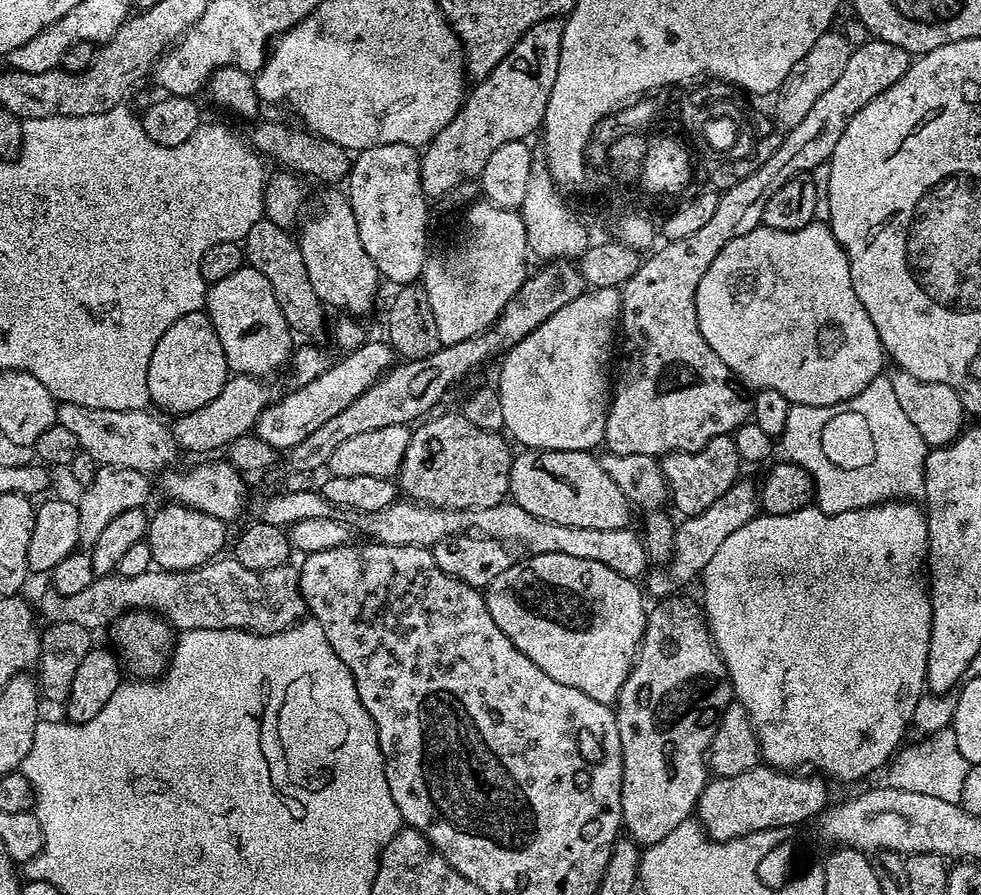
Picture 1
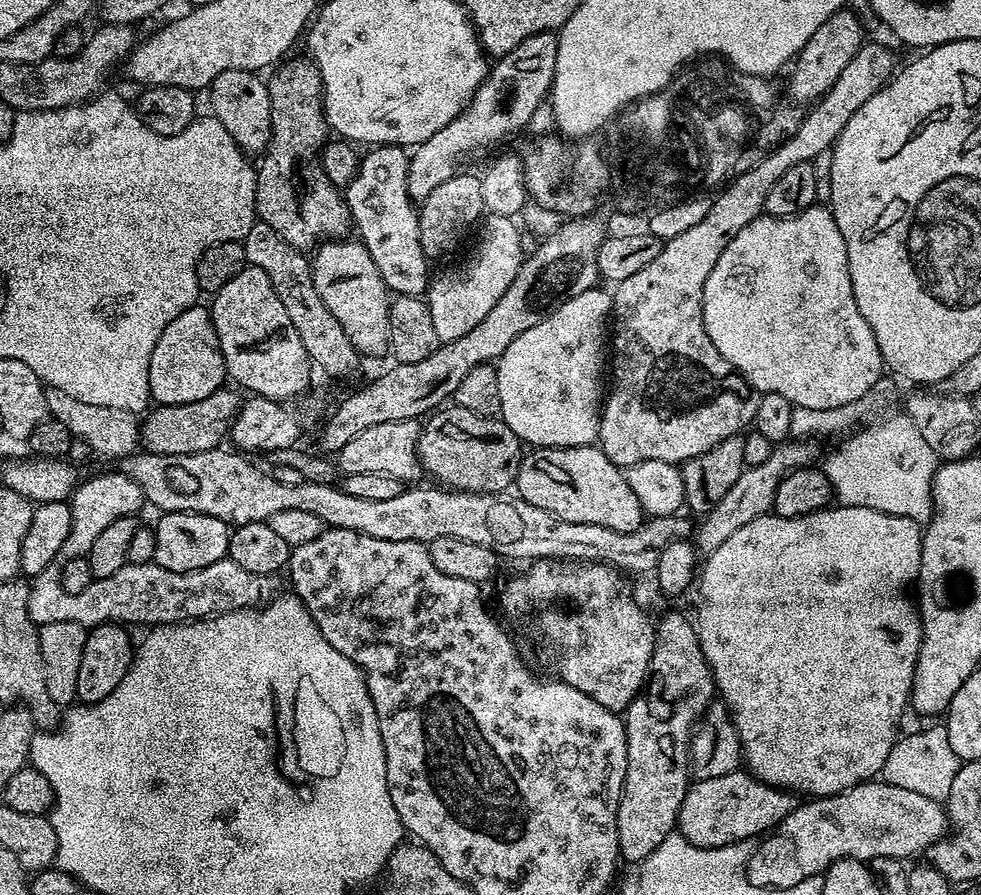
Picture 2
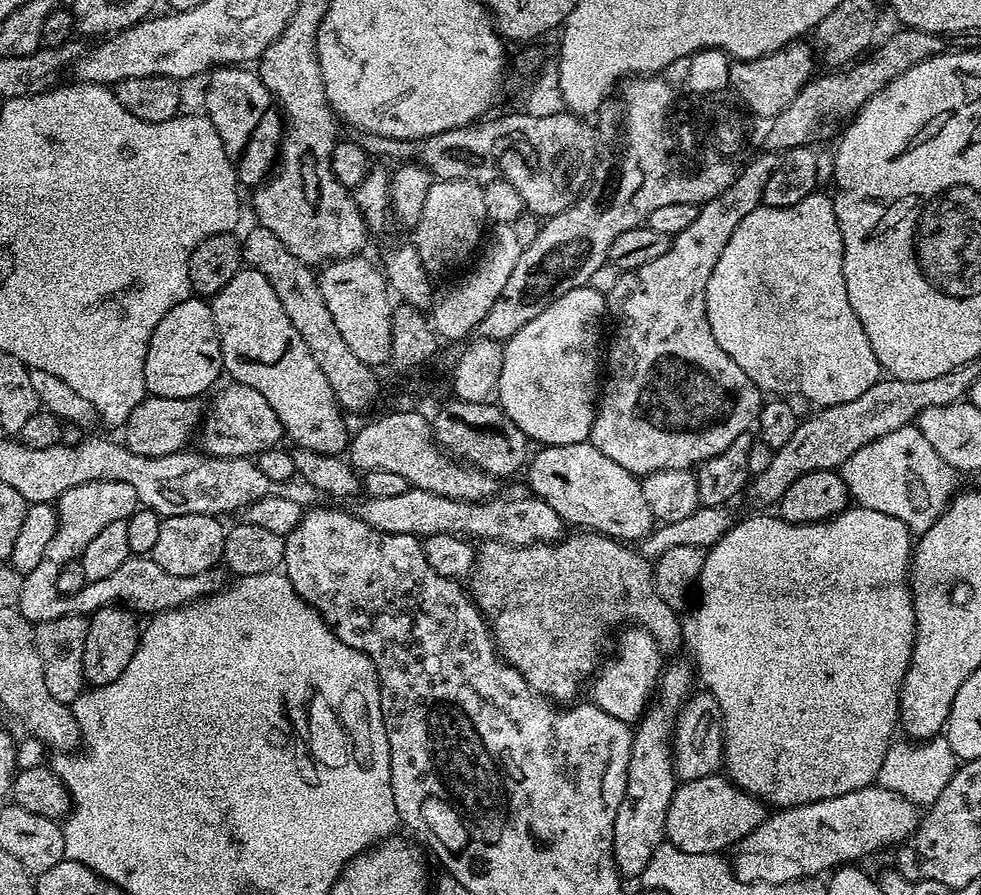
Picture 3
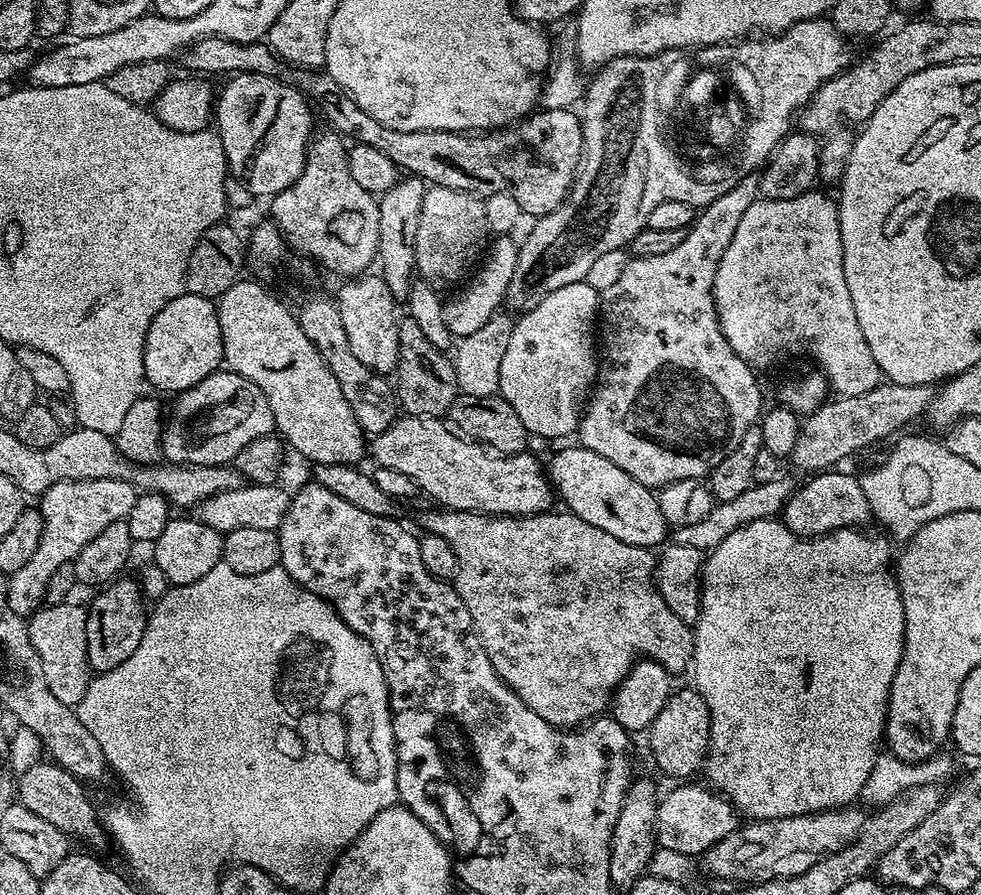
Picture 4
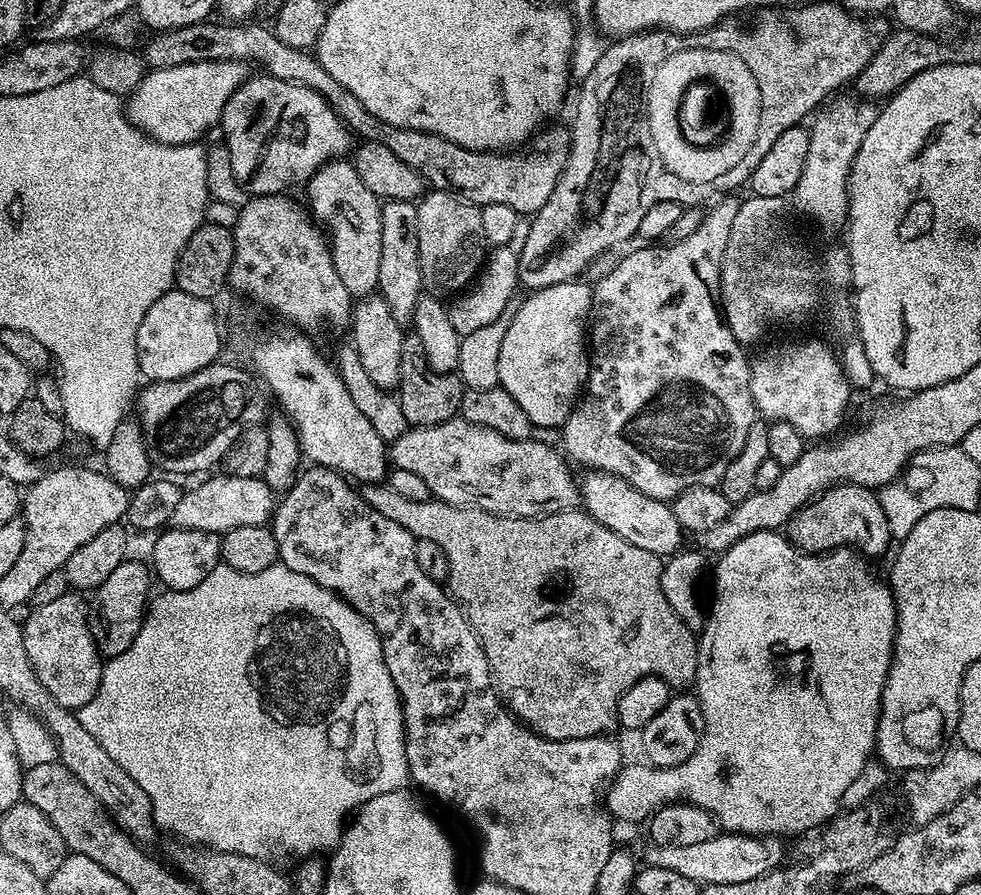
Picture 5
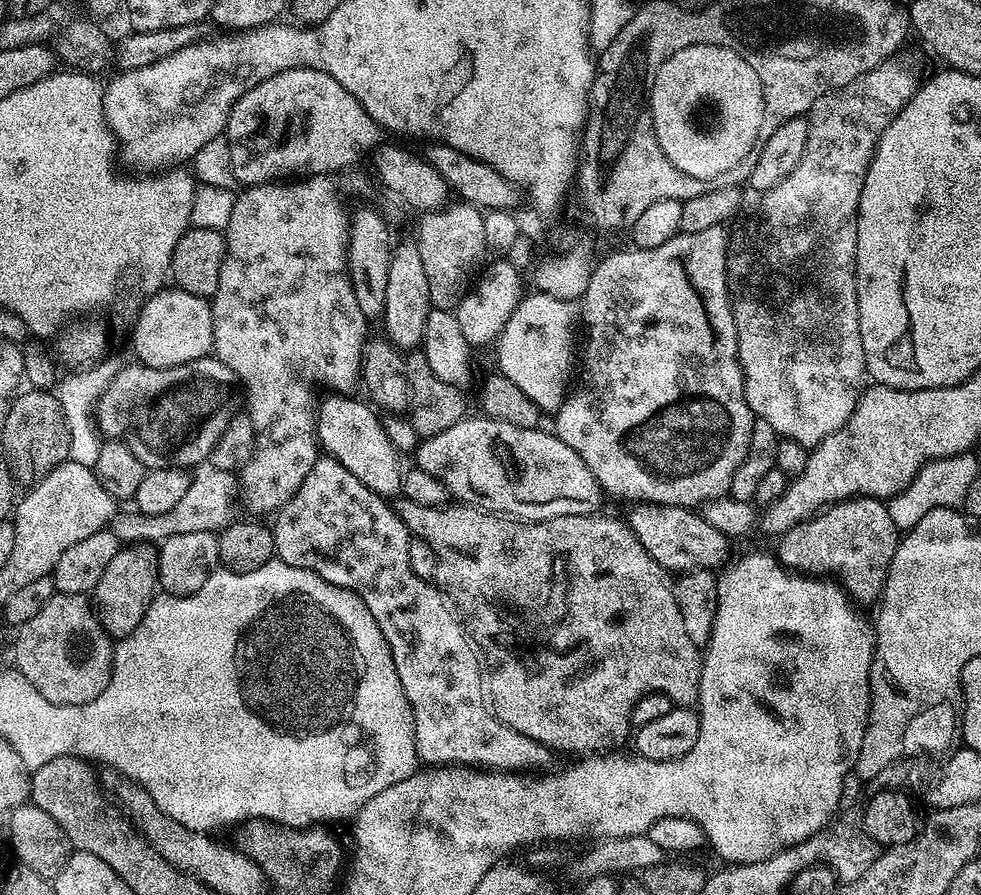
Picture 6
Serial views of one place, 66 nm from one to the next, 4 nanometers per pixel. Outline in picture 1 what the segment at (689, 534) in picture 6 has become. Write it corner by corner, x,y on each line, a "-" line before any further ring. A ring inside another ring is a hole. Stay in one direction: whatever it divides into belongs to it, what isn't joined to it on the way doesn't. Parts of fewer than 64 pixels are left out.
524,450
513,459
512,469
510,470
510,486
508,487
508,496
518,506
522,506
522,510
526,510
526,514
534,514
534,518
542,518
546,522
558,522
558,526
582,526
582,530
618,530
619,528
629,527
633,509
628,503
626,494
622,494
622,490
618,488
617,483
610,478
610,474
606,474
606,470
602,470
599,459
592,452
546,452
543,450

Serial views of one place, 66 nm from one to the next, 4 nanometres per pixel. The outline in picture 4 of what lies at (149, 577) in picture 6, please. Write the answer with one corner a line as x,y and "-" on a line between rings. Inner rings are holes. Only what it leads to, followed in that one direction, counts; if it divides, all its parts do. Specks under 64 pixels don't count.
117,578
101,587
92,601
87,601
88,617
86,618
86,658
93,673
109,672
114,666
122,666
134,650
138,650
138,642
142,642
142,634
146,630
148,612
146,596
137,581

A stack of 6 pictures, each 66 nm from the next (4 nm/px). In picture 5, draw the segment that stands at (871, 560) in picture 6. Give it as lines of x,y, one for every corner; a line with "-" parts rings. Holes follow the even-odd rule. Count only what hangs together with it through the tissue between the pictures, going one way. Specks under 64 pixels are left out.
836,484
821,492
788,519
786,535
802,552
830,552
834,548
851,546
868,558
882,555
888,543
894,540
879,495
873,489
857,484

